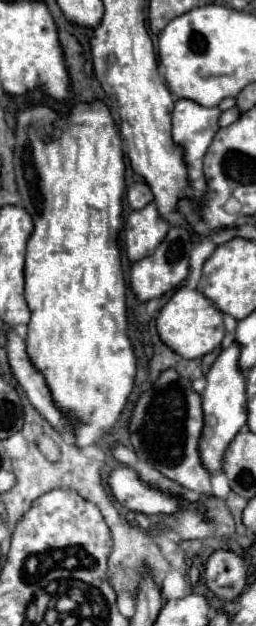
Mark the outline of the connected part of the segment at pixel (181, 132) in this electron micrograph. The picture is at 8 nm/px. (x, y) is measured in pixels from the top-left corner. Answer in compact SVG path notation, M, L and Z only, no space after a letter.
M177 99L175 101L175 111L173 111L173 141L183 149L183 159L187 165L187 173L189 173L189 185L193 189L195 195L203 195L205 191L205 177L203 177L203 155L209 147L209 143L213 141L213 135L217 133L219 125L219 107L201 107L199 103L193 103L189 99Z

